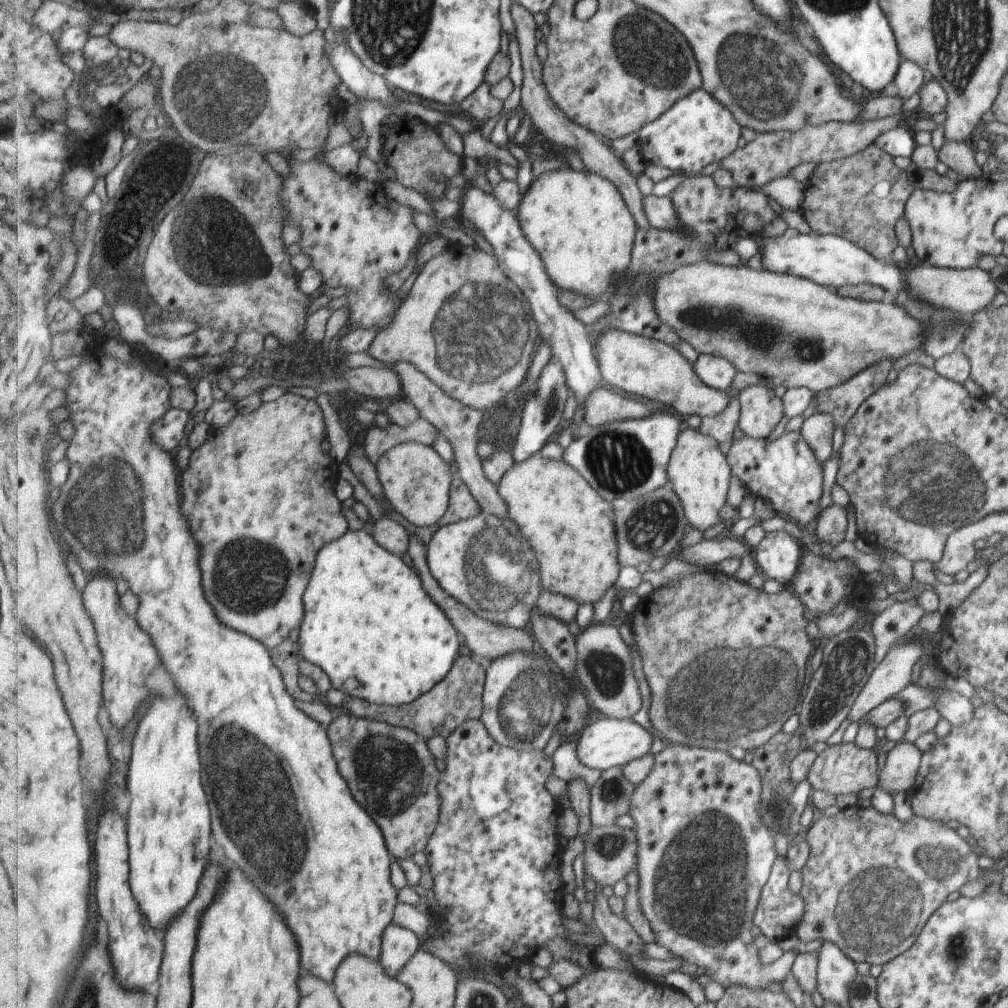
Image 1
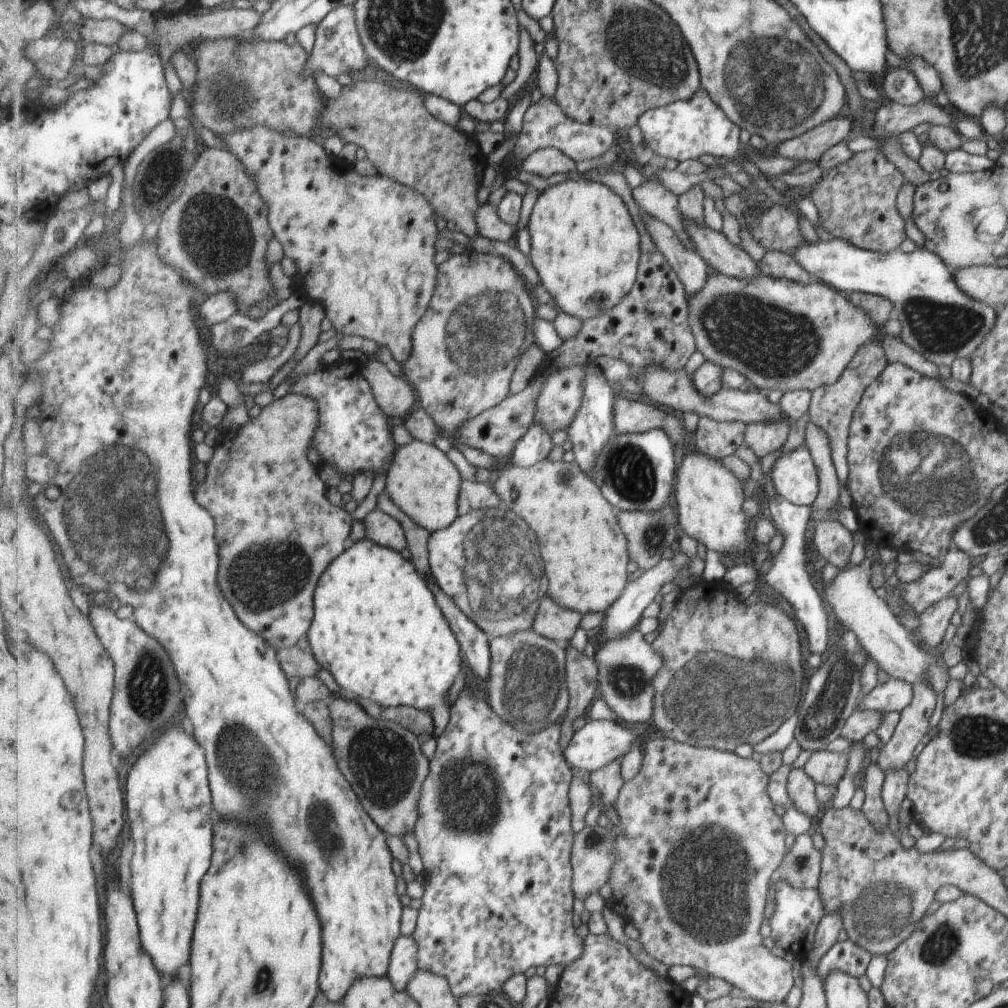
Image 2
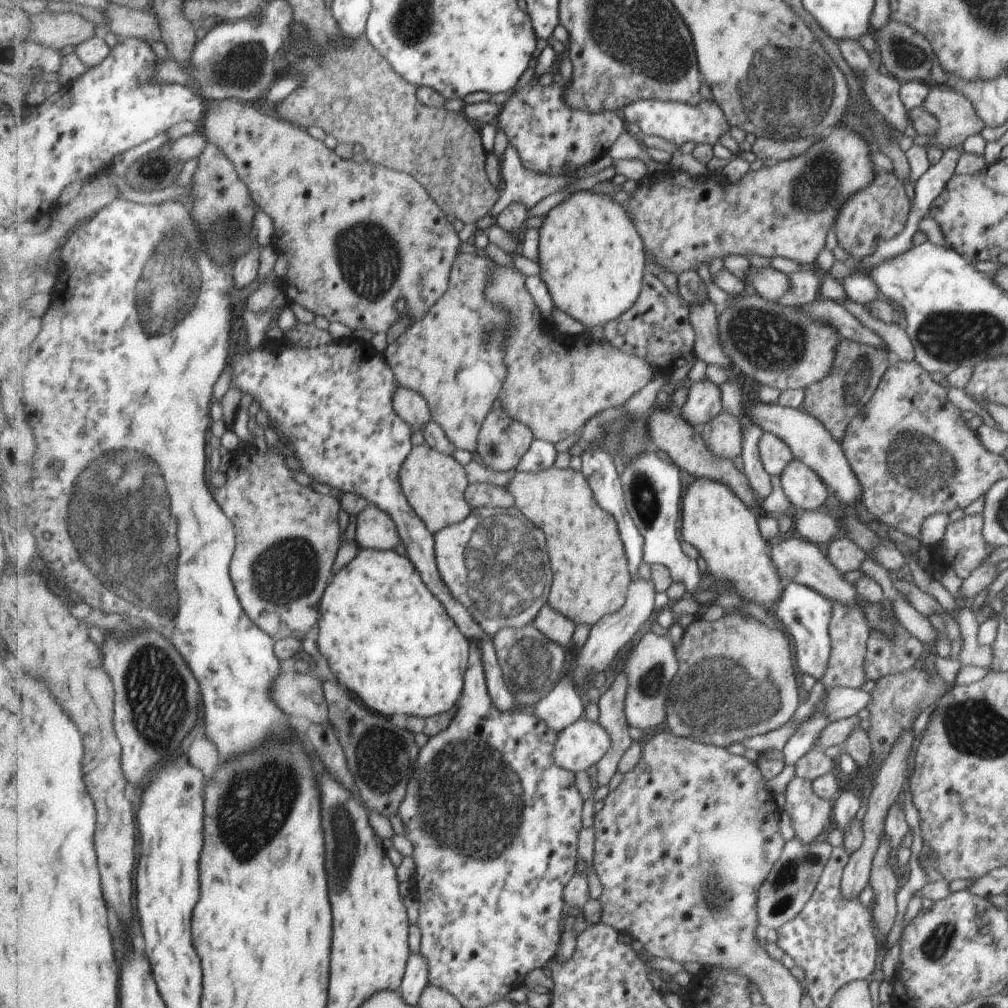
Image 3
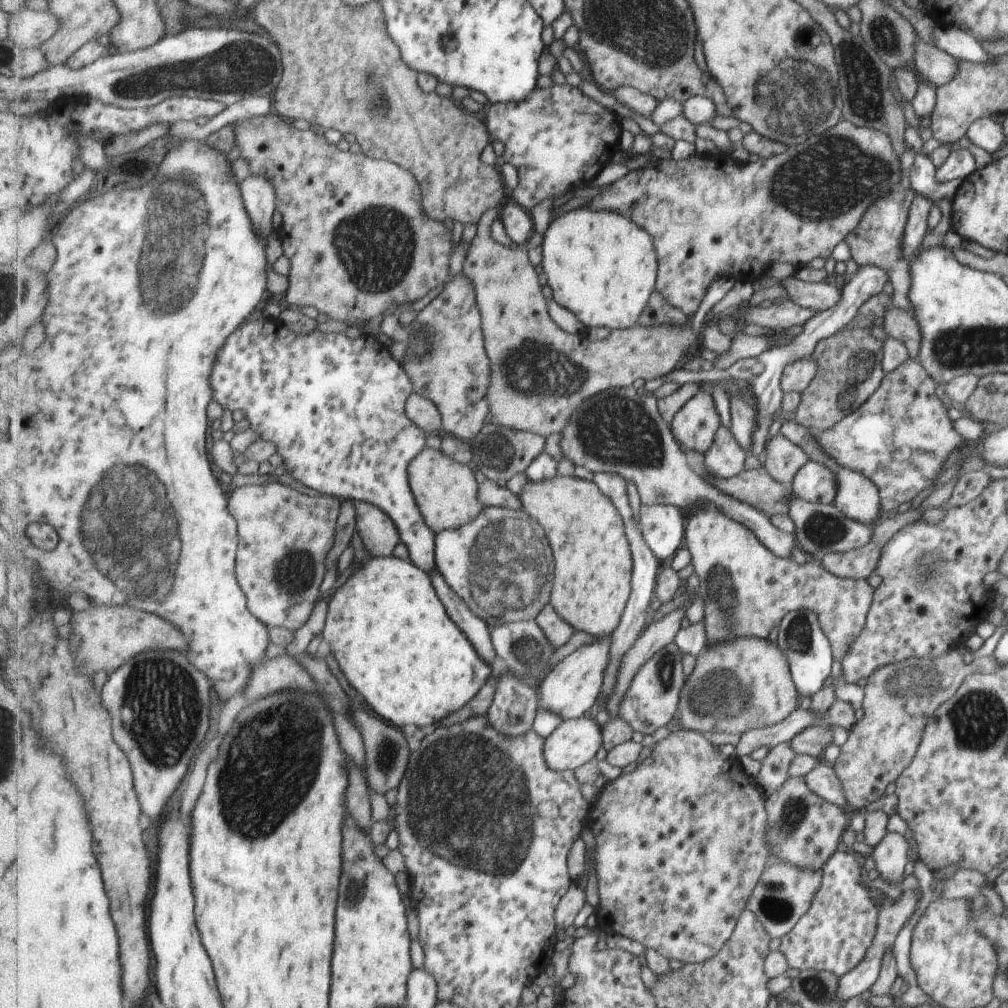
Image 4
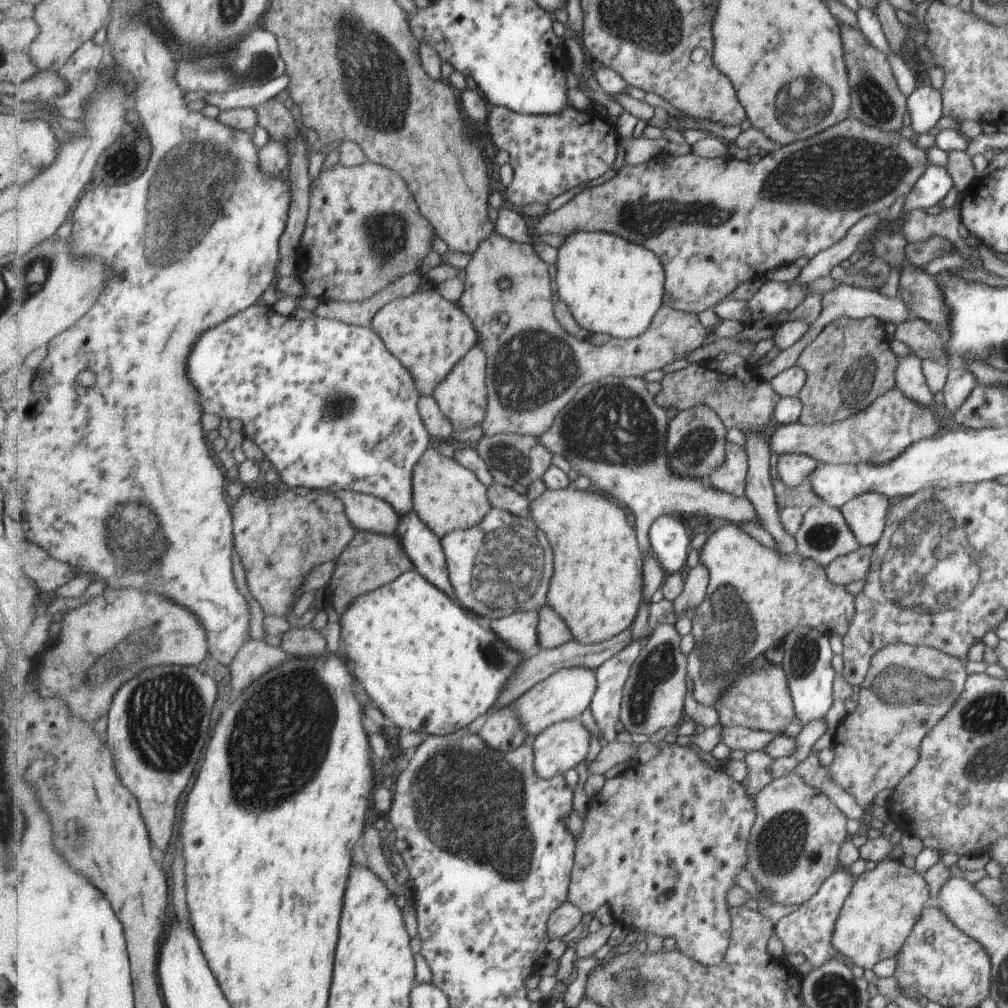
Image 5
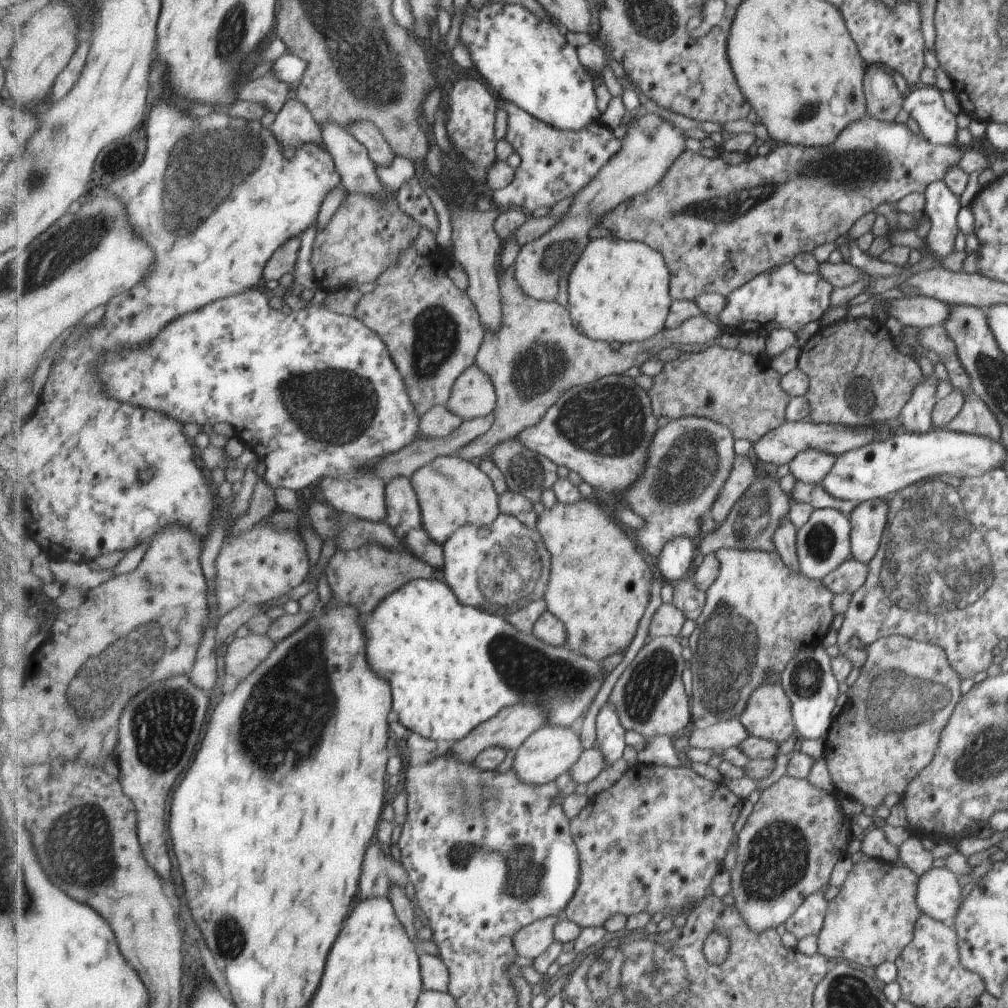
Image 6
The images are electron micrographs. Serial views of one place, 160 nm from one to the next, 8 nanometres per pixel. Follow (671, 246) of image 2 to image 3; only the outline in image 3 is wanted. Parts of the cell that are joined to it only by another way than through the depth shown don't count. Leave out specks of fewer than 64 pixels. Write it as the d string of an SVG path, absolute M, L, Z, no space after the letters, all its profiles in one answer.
M707 299L707 302L703 302L703 304L699 304L699 306L688 306L688 321L689 324L691 325L691 328L693 329L693 332L695 333L694 336L694 343L693 343L693 352L694 356L696 359L703 360L708 366L720 366L723 367L724 369L729 369L732 372L732 375L738 375L738 374L733 374L735 370L731 370L733 368L733 365L730 364L730 358L727 358L725 356L725 353L722 351L721 345L719 344L718 341L718 332L716 329L716 314L717 314L717 309Z

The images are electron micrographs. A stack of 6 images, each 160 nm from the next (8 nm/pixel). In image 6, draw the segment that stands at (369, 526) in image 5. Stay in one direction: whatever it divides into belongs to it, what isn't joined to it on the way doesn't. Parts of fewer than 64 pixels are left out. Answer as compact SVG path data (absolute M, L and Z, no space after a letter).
M361 477L355 481L329 480L319 490L335 510L358 519L380 523L388 518L386 486L380 478Z

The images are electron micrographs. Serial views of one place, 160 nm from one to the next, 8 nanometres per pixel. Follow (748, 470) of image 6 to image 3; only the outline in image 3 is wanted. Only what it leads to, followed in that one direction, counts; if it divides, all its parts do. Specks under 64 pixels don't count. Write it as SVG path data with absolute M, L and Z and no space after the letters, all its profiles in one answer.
M723 410L711 421L704 422L700 435L716 457L733 460L742 449L742 426L741 419Z

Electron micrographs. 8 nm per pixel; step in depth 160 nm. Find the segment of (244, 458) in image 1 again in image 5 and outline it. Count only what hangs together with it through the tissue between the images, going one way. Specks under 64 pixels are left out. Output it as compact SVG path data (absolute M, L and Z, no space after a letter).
M282 486L272 487L270 489L260 489L260 491L244 489L242 495L234 500L233 516L235 522L237 552L245 570L248 590L256 602L258 602L260 605L264 616L285 616L286 618L289 618L293 615L291 610L295 608L295 602L297 602L298 597L302 594L301 588L304 586L304 582L308 576L312 573L311 571L318 566L325 564L326 562L337 560L340 554L349 546L349 543L353 540L353 537L356 537L359 530L357 530L354 524L349 520L343 499L330 493L329 491L310 490L306 495L301 496L301 494L294 494L293 488L283 488Z

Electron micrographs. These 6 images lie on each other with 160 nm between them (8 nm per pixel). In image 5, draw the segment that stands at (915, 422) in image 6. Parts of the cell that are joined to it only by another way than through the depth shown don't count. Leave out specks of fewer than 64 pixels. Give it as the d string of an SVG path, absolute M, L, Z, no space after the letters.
M913 353L897 357L895 385L909 400L915 401L918 406L927 406L933 404L933 395L925 386L919 364L920 360Z

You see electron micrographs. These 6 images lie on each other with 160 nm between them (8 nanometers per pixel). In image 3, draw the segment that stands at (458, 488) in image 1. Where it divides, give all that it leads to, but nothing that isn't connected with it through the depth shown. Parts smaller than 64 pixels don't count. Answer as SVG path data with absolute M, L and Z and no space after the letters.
M487 481L470 483L465 491L465 498L471 508L513 508L515 499L505 487Z

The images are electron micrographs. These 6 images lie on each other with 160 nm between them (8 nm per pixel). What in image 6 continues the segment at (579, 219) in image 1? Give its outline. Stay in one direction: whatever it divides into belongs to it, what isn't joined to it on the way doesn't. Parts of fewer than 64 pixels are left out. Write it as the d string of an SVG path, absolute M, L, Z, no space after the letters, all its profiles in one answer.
M615 237L593 239L585 247L568 278L568 304L577 330L598 341L643 342L663 330L671 312L672 275L667 258L661 251L641 241L626 241Z

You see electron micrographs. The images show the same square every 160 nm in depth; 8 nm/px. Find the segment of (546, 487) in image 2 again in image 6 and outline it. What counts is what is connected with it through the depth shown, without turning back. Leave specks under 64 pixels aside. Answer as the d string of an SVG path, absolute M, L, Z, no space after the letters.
M594 497L581 498L574 503L559 501L538 516L537 528L553 553L552 577L549 579L546 603L548 610L557 615L567 627L567 648L594 661L603 660L616 652L625 652L637 634L639 622L651 602L651 584L654 572L645 562L635 540L619 526L616 518L603 508Z

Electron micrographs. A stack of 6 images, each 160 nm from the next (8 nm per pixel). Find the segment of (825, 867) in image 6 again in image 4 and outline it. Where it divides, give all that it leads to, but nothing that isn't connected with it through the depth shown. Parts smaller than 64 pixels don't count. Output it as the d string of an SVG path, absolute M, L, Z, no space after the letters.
M788 777L766 801L768 830L766 841L773 845L777 863L820 871L827 857L835 850L841 830L845 828L845 814L836 804L813 794L805 784L804 777Z

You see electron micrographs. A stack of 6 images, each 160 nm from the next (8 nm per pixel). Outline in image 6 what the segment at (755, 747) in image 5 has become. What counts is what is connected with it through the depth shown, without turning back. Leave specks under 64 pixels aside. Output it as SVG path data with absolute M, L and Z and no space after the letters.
M725 719L704 729L691 728L687 747L707 748L707 750L717 752L737 747L747 737L748 732L738 719Z

